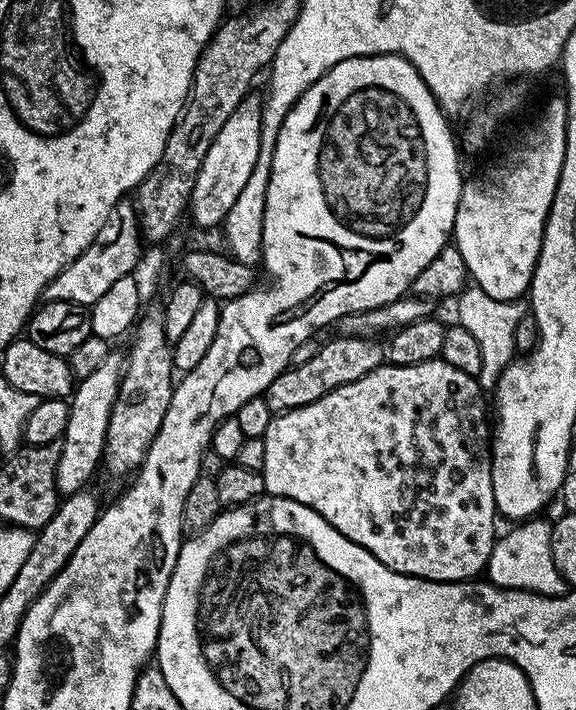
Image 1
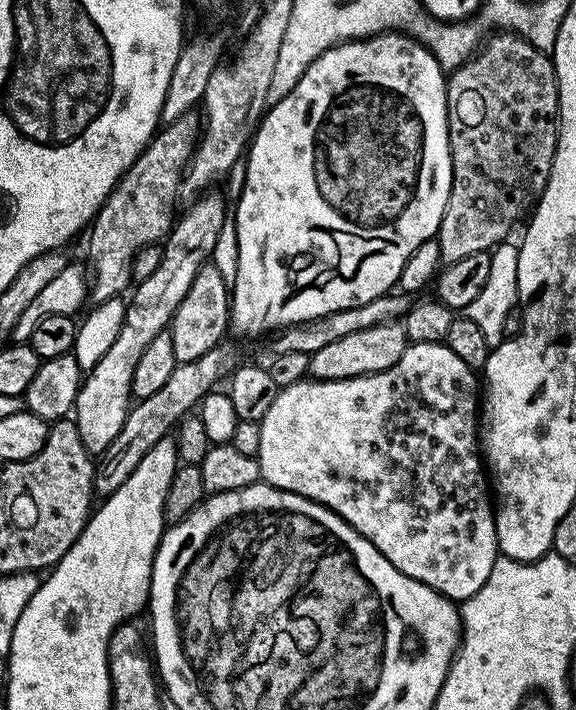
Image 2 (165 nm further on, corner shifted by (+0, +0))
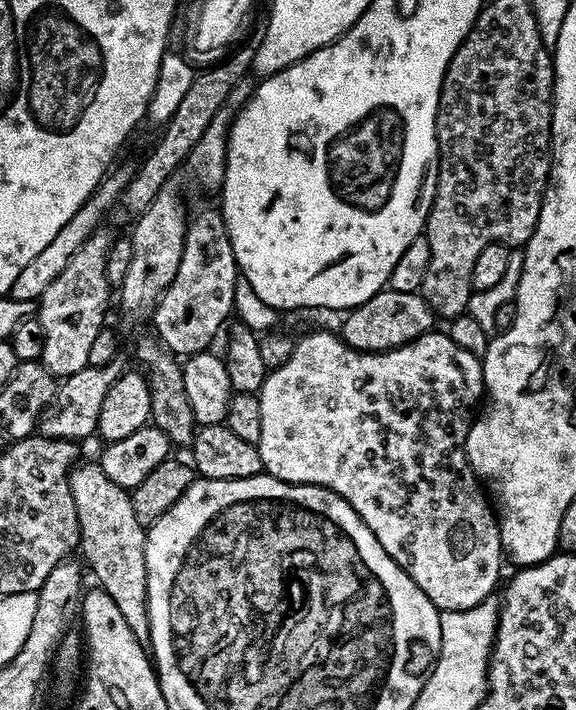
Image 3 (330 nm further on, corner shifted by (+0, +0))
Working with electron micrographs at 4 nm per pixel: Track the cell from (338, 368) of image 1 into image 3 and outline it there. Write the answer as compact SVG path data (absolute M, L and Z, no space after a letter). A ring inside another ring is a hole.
M385 287L378 294L374 294L366 302L362 302L357 308L351 309L348 316L338 327L338 335L345 340L354 350L359 352L389 352L392 348L400 348L411 340L417 340L419 336L425 336L427 332L433 331L434 313L430 305L424 301L419 292L403 292Z

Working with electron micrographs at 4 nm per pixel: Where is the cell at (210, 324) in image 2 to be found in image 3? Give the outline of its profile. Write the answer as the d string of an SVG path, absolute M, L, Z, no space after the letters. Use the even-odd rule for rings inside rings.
M204 208L191 217L178 274L174 274L174 282L170 282L150 317L159 343L177 358L209 351L220 327L222 332L229 323L228 315L236 304L236 280L238 284L236 259L224 217L217 209L215 212Z

